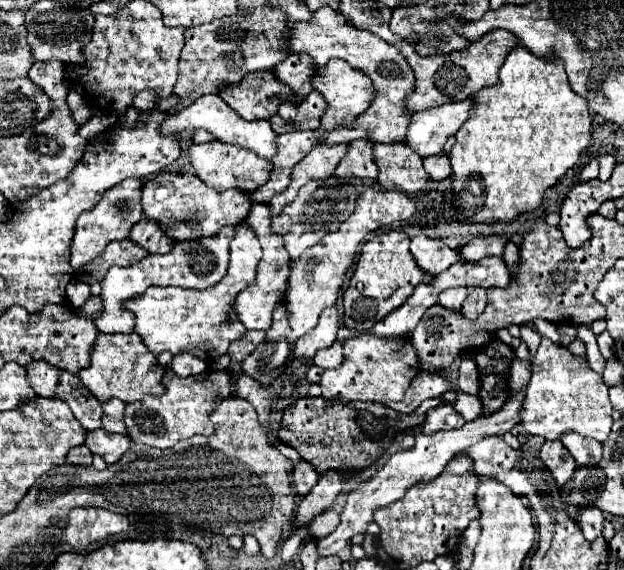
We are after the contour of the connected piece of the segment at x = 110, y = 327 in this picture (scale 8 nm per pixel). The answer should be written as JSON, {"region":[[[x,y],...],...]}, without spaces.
{"region":[[[223,227],[215,237],[199,237],[191,241],[177,241],[173,249],[165,255],[147,255],[143,261],[131,267],[111,267],[105,279],[101,281],[103,295],[103,315],[97,321],[97,329],[101,333],[131,333],[133,331],[133,313],[123,309],[121,303],[135,295],[141,295],[149,285],[175,285],[187,289],[207,289],[219,283],[227,273],[229,261],[229,241],[233,237],[233,227]]]}

